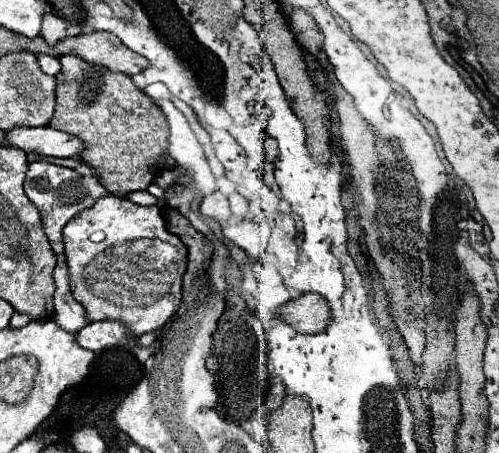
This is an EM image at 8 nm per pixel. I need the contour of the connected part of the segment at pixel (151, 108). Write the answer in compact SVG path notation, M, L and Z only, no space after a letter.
M63 56L59 62L61 72L55 76L55 114L49 126L83 142L79 160L93 168L107 194L127 196L135 190L147 190L165 170L169 124L161 108L127 74L91 66L77 56Z

